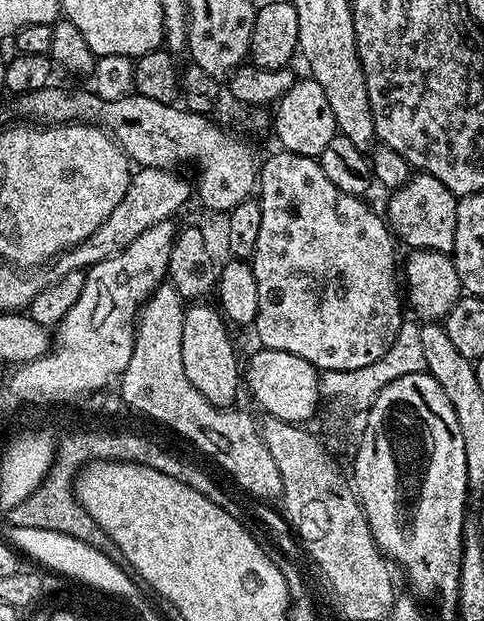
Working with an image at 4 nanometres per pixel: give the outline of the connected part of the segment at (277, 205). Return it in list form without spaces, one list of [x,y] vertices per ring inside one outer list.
[[[278,151],[267,162],[257,169],[257,200],[261,207],[261,231],[257,234],[255,254],[249,259],[253,275],[257,275],[257,315],[253,332],[259,336],[258,344],[264,349],[289,351],[289,355],[301,355],[309,363],[313,363],[320,371],[340,373],[341,371],[357,371],[357,367],[369,367],[369,363],[377,363],[389,347],[393,347],[393,339],[397,339],[397,331],[403,326],[405,301],[401,296],[401,285],[395,282],[395,245],[386,220],[379,217],[366,205],[363,197],[354,197],[351,193],[341,191],[341,187],[333,187],[333,182],[321,171],[318,160],[314,157],[297,155],[286,151]]]

